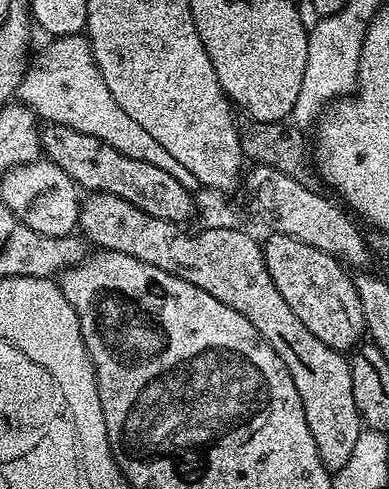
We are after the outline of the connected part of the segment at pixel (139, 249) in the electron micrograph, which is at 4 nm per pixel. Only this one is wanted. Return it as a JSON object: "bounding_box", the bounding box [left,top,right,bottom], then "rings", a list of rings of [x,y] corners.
{"bounding_box":[78,191,361,471],"rings":[[[100,191],[90,192],[80,202],[78,230],[88,244],[96,243],[96,248],[125,253],[137,257],[137,261],[157,265],[157,269],[165,269],[165,273],[181,277],[197,285],[197,289],[205,289],[205,293],[217,297],[221,305],[229,305],[229,309],[241,313],[241,317],[250,321],[253,329],[257,329],[261,338],[274,349],[277,357],[285,361],[285,369],[289,369],[289,377],[293,377],[293,385],[297,385],[309,433],[313,433],[313,441],[317,441],[317,453],[321,453],[327,470],[339,471],[341,465],[349,461],[361,430],[361,420],[353,401],[348,356],[325,345],[325,341],[313,337],[313,333],[301,325],[297,313],[289,309],[285,297],[277,293],[273,277],[269,277],[258,238],[255,240],[240,228],[202,228],[196,235],[186,235],[176,224],[149,217],[149,213],[137,209],[137,205],[129,205],[129,201],[113,197],[113,193]]]}

